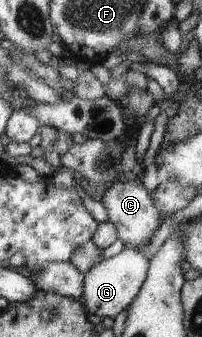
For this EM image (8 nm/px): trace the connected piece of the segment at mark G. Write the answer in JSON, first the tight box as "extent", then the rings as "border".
{"extent":[82,247,150,318],"border":[[[126,247],[121,253],[110,259],[103,259],[92,270],[84,274],[82,297],[86,303],[86,311],[100,318],[116,318],[119,313],[133,304],[141,293],[148,275],[150,259],[144,257],[138,248]]]}

